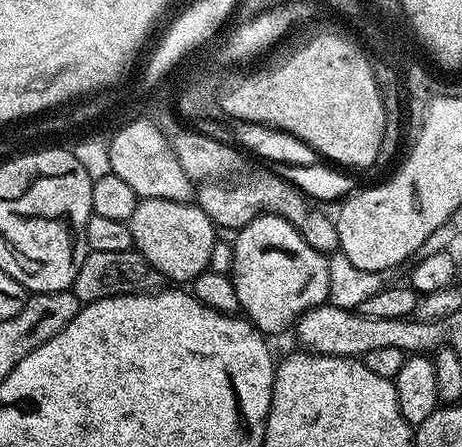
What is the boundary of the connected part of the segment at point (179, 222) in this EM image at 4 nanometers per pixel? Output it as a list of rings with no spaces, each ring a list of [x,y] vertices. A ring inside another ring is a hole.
[[[142,198],[137,201],[134,216],[127,223],[136,253],[169,283],[191,284],[208,269],[210,252],[214,252],[214,244],[218,241],[218,228],[200,206],[191,201]]]

